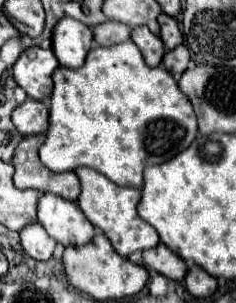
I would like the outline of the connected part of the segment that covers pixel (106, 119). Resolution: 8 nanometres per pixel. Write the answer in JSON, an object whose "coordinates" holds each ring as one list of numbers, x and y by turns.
{"coordinates":[[133,41,91,49,83,67,59,67,53,83,49,129,39,157,55,173,91,167,121,187,141,187,147,165,173,159,197,135,193,105,173,75,165,67,149,67]]}

